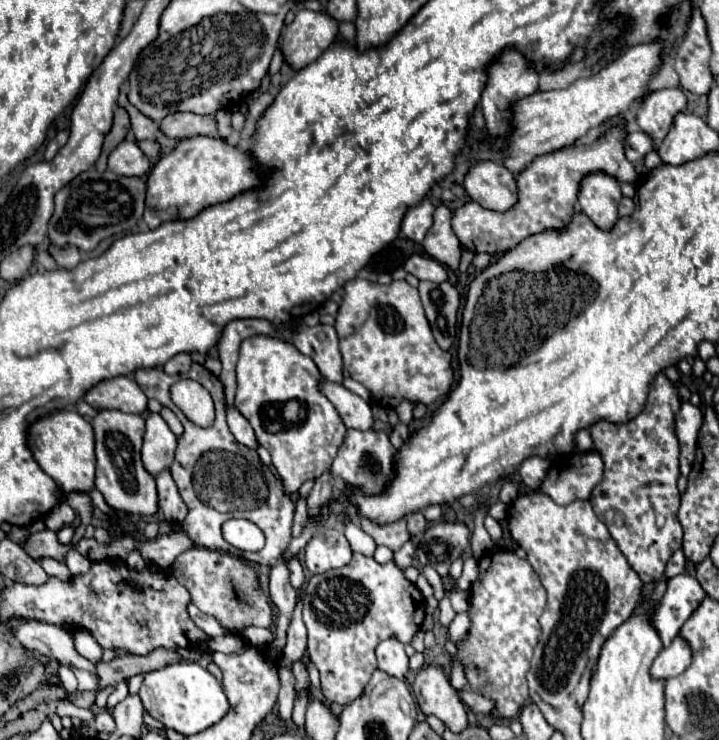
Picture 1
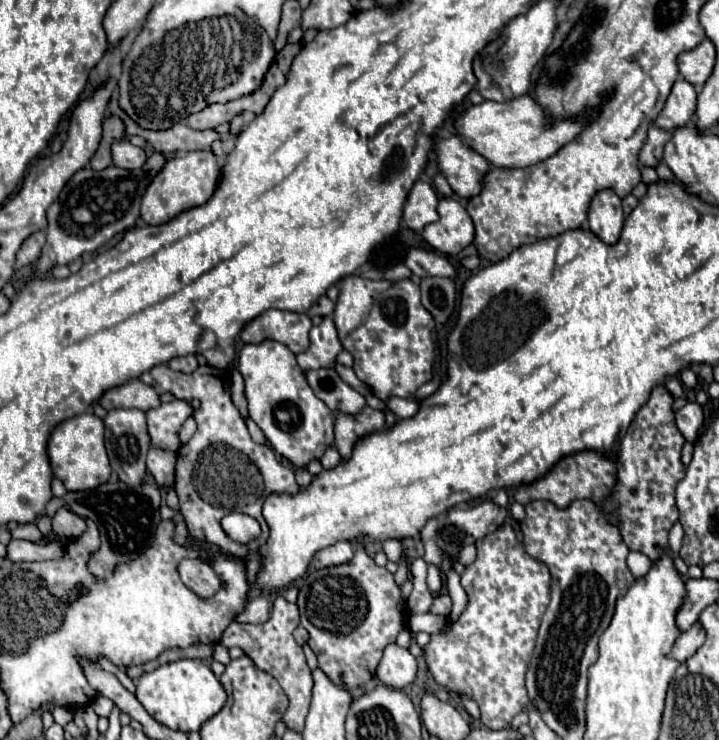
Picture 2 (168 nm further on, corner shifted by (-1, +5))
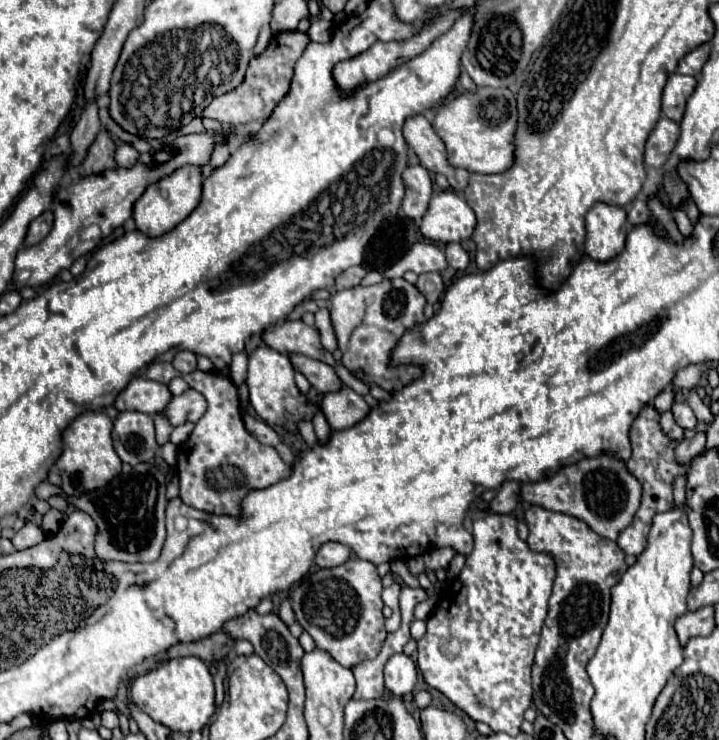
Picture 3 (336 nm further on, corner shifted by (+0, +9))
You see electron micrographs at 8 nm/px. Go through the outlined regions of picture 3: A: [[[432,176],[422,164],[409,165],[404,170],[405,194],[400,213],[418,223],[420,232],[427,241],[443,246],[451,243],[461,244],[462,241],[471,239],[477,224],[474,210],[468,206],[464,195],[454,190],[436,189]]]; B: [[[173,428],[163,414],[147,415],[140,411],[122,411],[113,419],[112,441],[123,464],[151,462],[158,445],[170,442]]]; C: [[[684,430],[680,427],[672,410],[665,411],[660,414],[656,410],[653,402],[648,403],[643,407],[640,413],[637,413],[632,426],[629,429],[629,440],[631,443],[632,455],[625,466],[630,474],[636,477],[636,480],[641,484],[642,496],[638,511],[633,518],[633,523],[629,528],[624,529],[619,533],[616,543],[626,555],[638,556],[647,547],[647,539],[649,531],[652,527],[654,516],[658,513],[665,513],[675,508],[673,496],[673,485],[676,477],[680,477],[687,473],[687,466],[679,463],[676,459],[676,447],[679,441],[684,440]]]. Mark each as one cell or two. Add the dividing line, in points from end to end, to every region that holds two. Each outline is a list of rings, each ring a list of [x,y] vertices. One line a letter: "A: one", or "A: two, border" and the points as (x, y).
A: two, border (436, 189), (432, 193), (427, 205), (427, 211), (421, 217), (419, 223)
B: two, border (153, 416), (154, 437), (157, 445)
C: two, border (661, 414), (658, 419), (659, 425), (669, 436), (678, 442)

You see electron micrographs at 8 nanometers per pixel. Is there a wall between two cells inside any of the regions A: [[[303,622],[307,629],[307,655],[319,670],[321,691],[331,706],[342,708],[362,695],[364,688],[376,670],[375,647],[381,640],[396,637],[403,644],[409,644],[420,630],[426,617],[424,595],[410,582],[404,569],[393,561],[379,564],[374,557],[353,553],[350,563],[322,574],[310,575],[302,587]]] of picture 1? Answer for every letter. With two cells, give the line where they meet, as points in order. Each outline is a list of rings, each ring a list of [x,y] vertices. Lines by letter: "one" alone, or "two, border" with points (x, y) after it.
A: one

